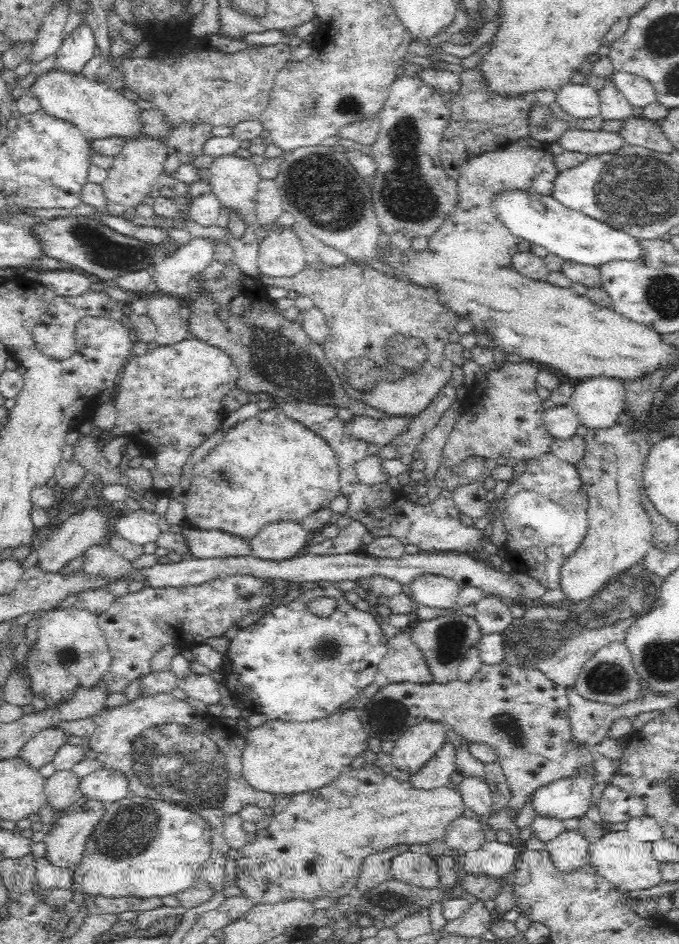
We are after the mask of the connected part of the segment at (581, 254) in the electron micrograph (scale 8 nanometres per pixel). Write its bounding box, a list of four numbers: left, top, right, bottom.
[490,190,642,267]

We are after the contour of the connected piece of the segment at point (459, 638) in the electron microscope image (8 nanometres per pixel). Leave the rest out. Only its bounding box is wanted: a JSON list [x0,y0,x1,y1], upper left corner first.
[408,608,483,684]

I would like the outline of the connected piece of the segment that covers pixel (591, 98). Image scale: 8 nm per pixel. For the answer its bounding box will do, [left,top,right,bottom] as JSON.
[555,82,601,119]

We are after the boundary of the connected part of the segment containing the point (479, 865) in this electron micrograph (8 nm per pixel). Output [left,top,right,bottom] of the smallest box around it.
[462,841,519,879]

